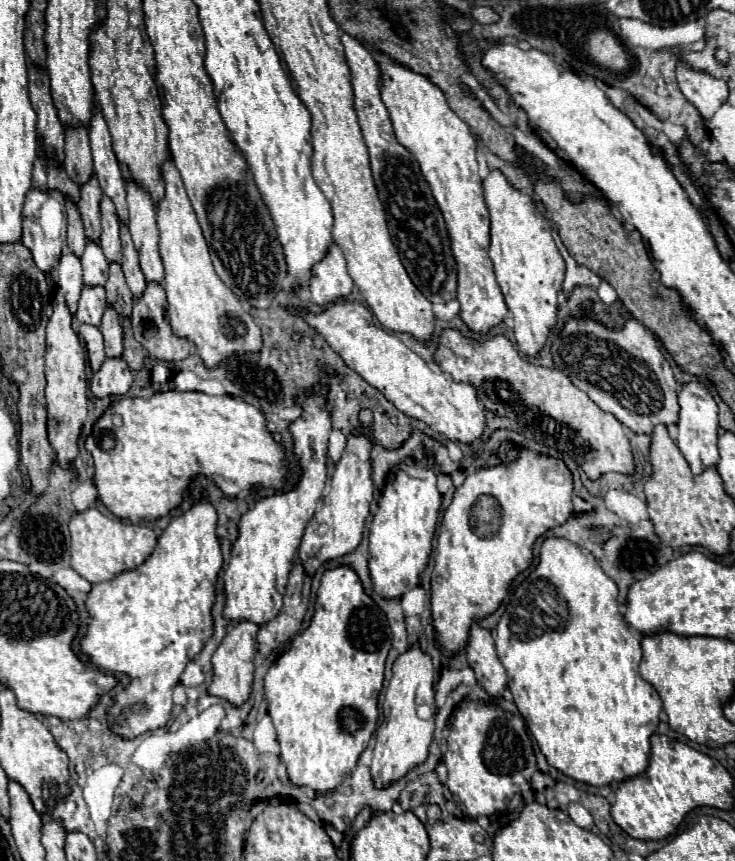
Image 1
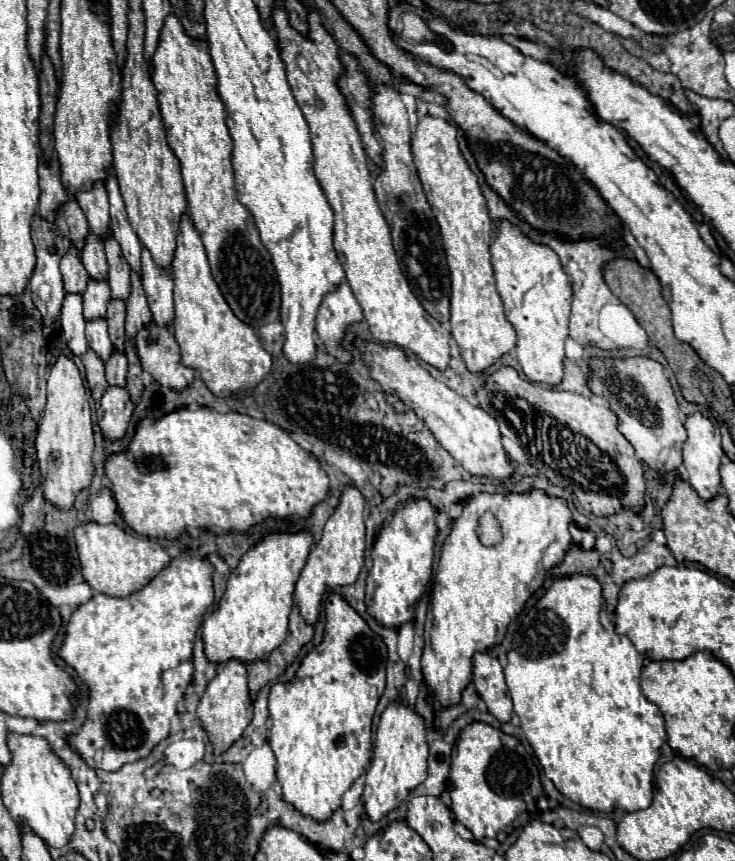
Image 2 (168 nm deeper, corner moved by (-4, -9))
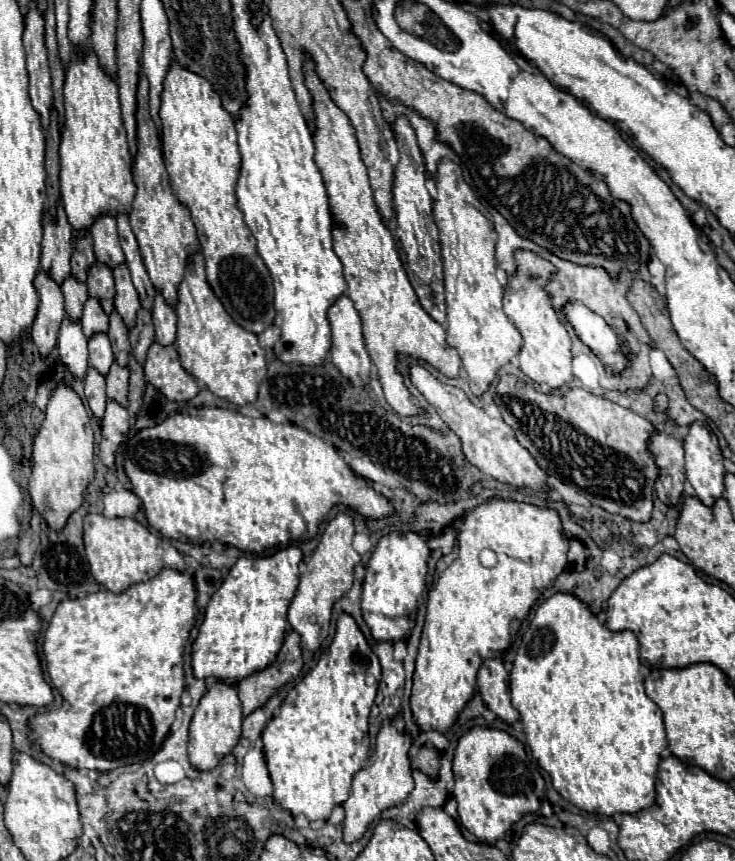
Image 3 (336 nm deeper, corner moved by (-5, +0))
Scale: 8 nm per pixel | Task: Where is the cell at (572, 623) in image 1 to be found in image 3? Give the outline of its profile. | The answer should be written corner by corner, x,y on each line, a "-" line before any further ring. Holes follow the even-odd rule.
557,592
551,598
543,600
537,610
535,616
529,624
529,630
523,634
521,638
521,646
517,650
517,656
513,660
513,668
509,674
509,682
511,682
511,700
513,706
519,710
521,714
521,722
523,722
523,730
525,730
525,738
527,744
531,748
533,758
537,758
539,766
549,772
555,790
569,800
571,804
575,804
577,808
591,812
591,814
603,814
603,816
613,816
615,812
639,812
643,808
649,808
655,800
655,774
657,774
657,764
667,748
667,736
665,736
665,724
663,724
663,712
661,708
645,694
643,688
643,676
641,676
641,662
639,662
639,642
635,638
633,632
611,632
603,622
599,622
599,618
591,612
589,604
583,602
577,594
571,592

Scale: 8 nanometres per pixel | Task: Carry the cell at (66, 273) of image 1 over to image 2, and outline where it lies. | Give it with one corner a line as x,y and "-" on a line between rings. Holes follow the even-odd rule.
78,293
66,295
62,313
60,313
60,325
62,325
62,333
66,337
66,345
72,351
72,355
82,357
88,349
88,341
84,337
86,319
82,315
82,297

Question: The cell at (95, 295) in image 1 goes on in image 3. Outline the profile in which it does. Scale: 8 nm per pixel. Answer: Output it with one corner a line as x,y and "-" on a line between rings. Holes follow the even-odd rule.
95,332
89,338
89,366
97,368
105,376
111,364
113,364
113,350
109,336
105,332

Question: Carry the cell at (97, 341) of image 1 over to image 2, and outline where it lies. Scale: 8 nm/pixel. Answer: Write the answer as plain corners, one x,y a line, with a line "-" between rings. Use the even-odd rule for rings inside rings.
88,349
82,355
82,363
86,369
86,381
88,381
88,389
94,397
94,401
100,401
100,397
106,391
106,377
104,377
104,363
96,357
96,353
92,349

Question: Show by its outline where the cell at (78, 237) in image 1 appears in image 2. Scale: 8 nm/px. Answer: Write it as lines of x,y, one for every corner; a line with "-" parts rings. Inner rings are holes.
70,249
60,261
60,273
62,273
66,293
80,293
82,295
88,285
88,273
86,273
80,257
82,255
78,249

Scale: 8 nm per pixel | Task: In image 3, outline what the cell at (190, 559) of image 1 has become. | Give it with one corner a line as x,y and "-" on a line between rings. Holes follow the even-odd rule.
163,568
155,578
135,584
129,590
121,592
121,594
113,594
109,590
99,590
95,594
89,594
85,598
69,598
63,600
57,610
55,616
45,632
43,638
43,654
47,660
47,672
51,676
51,680
55,682
57,690
61,692
65,704
59,710
49,710
45,714
37,714
31,718
31,738
35,742
37,748
41,748
45,754
49,754
53,760
65,762
73,768
79,770
97,770
97,772
107,772
115,766
121,764
133,764
133,762
143,762
147,760
155,750
161,748
163,740
169,734
169,728
175,720
175,710
181,704
181,694
185,688
185,674
183,674
183,650
185,650
185,642
189,638
189,632
195,624
195,616
197,616
197,588
195,588
195,580
191,574
183,574
177,572
173,568

